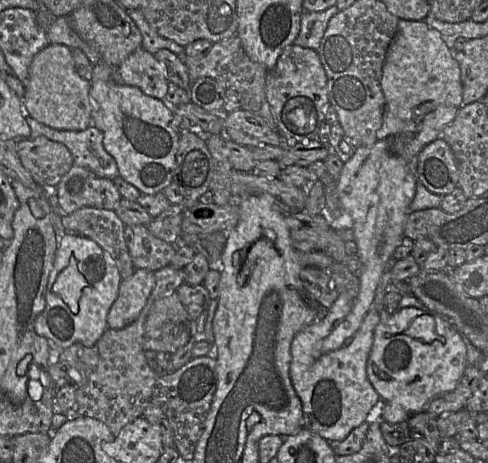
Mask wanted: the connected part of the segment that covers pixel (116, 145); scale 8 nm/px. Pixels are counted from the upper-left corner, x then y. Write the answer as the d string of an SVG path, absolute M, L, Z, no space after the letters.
M99 61L94 65L90 82L92 100L92 125L103 132L105 150L115 159L119 176L146 195L163 191L174 180L175 157L179 132L171 127L173 108L157 98L144 94L139 88L119 84L113 80L114 66Z

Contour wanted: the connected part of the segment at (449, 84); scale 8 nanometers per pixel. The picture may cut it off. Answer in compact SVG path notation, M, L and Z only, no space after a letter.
M402 20L387 50L381 87L385 111L377 139L390 140L393 151L413 169L419 152L440 138L442 130L462 106L460 68L439 31L424 20Z

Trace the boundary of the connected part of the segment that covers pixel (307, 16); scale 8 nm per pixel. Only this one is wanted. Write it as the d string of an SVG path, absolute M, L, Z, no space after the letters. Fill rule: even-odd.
M336 6L323 11L304 11L300 20L300 29L294 45L317 50L327 29L329 20L340 11Z

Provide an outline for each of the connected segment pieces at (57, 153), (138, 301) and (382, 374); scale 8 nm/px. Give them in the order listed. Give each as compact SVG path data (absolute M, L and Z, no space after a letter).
M45 136L17 140L16 148L26 170L39 184L50 189L55 189L74 165L70 150Z
M136 269L131 277L122 280L117 299L111 306L107 316L108 328L117 330L132 324L147 304L155 284L154 272L147 269Z
M390 264L384 271L375 292L371 309L380 317L374 329L373 345L367 360L367 376L383 401L383 419L396 424L407 421L412 415L424 412L427 405L436 397L453 391L468 365L466 339L444 317L425 308L407 307L387 313L383 308L385 294L393 289Z

